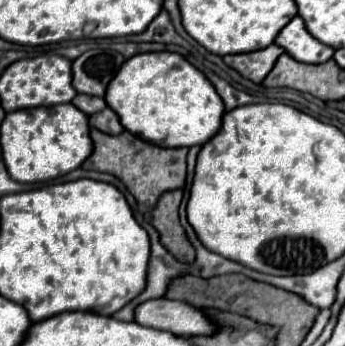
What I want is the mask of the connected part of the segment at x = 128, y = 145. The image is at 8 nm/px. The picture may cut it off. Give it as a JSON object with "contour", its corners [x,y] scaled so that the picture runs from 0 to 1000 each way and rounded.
{"contour":[[[264,370],[264,405],[270,405],[270,445],[258,451],[246,480],[281,497],[310,497],[339,509],[368,538],[368,549],[397,572],[409,618],[443,607],[472,555],[536,538],[536,509],[542,509],[536,451],[548,428],[461,428],[449,416],[403,405],[397,393],[380,393],[380,382],[368,376],[357,376],[345,393],[310,393]]]}

